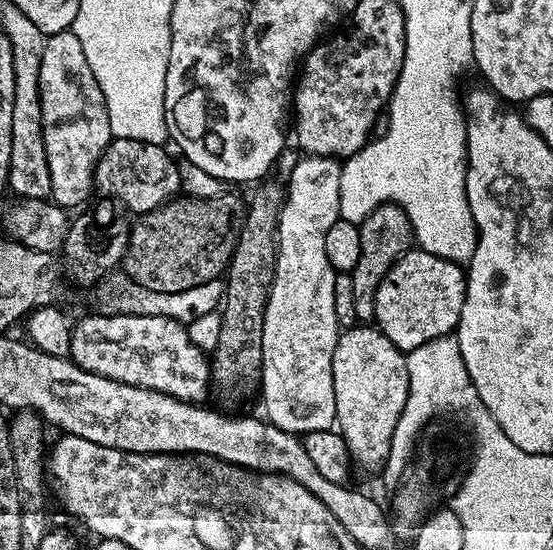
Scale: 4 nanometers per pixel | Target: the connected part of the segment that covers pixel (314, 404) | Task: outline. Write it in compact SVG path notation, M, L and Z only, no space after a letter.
M303 156L303 161L294 165L290 173L290 187L284 193L284 204L278 218L278 262L274 264L274 282L270 284L270 295L266 299L266 314L264 315L264 331L262 332L262 375L260 390L262 401L266 404L265 420L282 429L284 432L305 435L321 429L334 429L337 422L336 392L333 387L333 351L336 349L340 326L336 315L336 265L330 260L326 250L328 231L342 216L342 165L333 157Z

